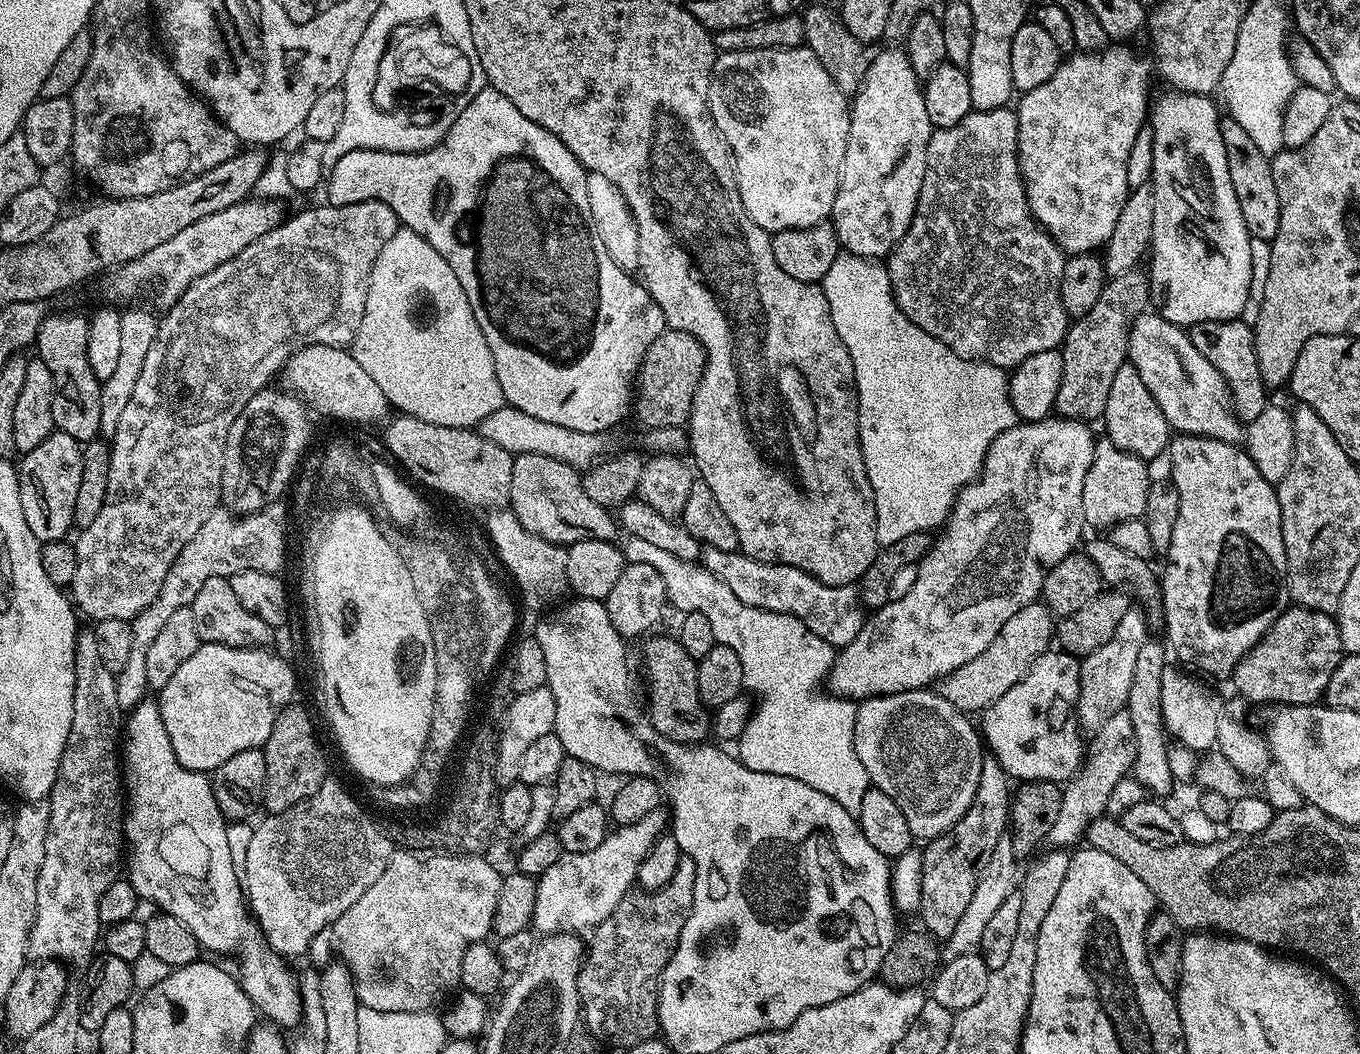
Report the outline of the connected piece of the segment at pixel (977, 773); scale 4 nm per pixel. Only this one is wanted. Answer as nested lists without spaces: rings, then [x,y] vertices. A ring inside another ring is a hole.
[[[915,688],[909,692],[895,692],[885,696],[872,696],[869,700],[859,701],[856,709],[856,722],[854,724],[854,748],[858,754],[858,762],[862,762],[862,766],[866,766],[869,785],[882,790],[882,794],[889,796],[898,806],[898,810],[902,810],[902,815],[906,817],[906,822],[917,841],[927,842],[933,840],[935,836],[941,836],[946,830],[953,828],[968,813],[970,806],[974,802],[974,794],[978,790],[980,779],[982,778],[982,762],[986,758],[986,748],[982,743],[981,733],[977,729],[975,732],[972,729],[971,722],[968,720],[971,719],[950,702],[946,702],[946,698],[942,698],[939,691],[936,690]]]

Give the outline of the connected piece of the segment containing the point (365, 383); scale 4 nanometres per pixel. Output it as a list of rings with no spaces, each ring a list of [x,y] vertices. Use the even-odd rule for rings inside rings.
[[[321,344],[300,348],[285,362],[283,376],[283,387],[299,396],[313,413],[321,412],[324,416],[345,420],[348,424],[378,423],[377,425],[389,415],[390,405],[386,394],[382,394],[381,388],[374,383],[374,378],[370,378],[370,374],[366,374],[366,370],[358,366],[351,351],[343,348]]]

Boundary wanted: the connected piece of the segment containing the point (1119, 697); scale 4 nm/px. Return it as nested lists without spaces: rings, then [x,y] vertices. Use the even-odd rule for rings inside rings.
[[[1130,610],[1118,622],[1110,642],[1098,646],[1089,656],[1080,660],[1080,690],[1076,703],[1076,719],[1081,729],[1095,734],[1110,718],[1110,714],[1125,711],[1130,682],[1134,679],[1134,662],[1138,659],[1138,646],[1142,646],[1150,638],[1150,625],[1143,611]]]

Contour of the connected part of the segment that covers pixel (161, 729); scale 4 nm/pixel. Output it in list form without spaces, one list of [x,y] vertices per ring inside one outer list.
[[[145,702],[127,713],[126,723],[122,728],[122,780],[126,785],[126,815],[124,817],[124,838],[126,841],[126,879],[134,886],[141,901],[153,904],[157,909],[166,906],[166,914],[186,914],[176,904],[186,904],[184,898],[174,898],[174,886],[146,886],[146,872],[160,870],[162,878],[168,872],[192,872],[202,870],[206,862],[206,870],[210,866],[212,852],[212,880],[218,890],[218,918],[186,918],[187,929],[194,934],[201,949],[212,952],[240,952],[240,972],[238,979],[240,988],[250,998],[261,1017],[267,1018],[277,1026],[284,1024],[300,1024],[304,1014],[304,1001],[300,999],[300,981],[297,973],[288,969],[289,961],[273,952],[264,943],[264,937],[253,917],[246,911],[246,893],[242,887],[242,876],[238,871],[238,860],[232,857],[232,844],[228,841],[228,828],[224,816],[218,810],[218,802],[214,798],[212,781],[203,772],[186,770],[182,762],[174,754],[174,746],[170,746],[170,734],[166,734],[166,725],[162,723],[160,705],[156,702]]]

